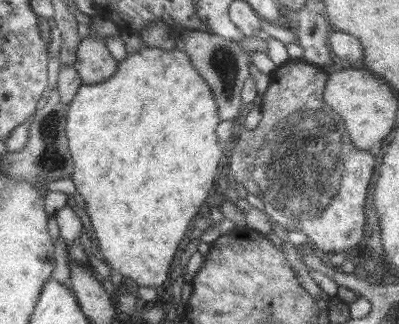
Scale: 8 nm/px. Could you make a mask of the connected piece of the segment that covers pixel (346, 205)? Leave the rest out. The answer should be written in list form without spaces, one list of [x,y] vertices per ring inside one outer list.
[[[291,59],[286,64],[276,67],[275,71],[269,75],[271,79],[268,90],[261,96],[262,119],[256,128],[253,130],[246,129],[245,132],[236,137],[235,146],[227,152],[230,161],[230,175],[233,177],[234,182],[241,182],[242,186],[252,196],[261,197],[265,202],[265,208],[262,208],[262,212],[266,212],[266,216],[270,216],[270,220],[274,221],[274,224],[280,224],[288,231],[302,230],[308,236],[309,244],[322,255],[330,252],[344,253],[356,246],[364,236],[364,224],[366,224],[364,200],[366,200],[366,188],[368,188],[368,182],[370,182],[374,170],[374,151],[366,152],[367,150],[356,148],[351,142],[349,132],[341,116],[324,102],[324,90],[329,75],[323,68],[310,65],[302,59]]]

